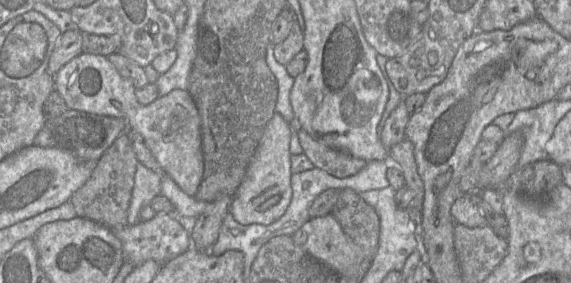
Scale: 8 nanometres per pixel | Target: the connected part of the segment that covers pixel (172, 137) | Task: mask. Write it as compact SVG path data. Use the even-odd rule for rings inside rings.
M85 52L73 58L57 72L55 90L63 97L68 109L123 119L128 125L128 130L134 130L143 136L164 173L170 176L186 194L193 197L196 195L203 177L204 161L201 117L189 91L175 89L148 105L142 105L136 98L136 88L133 83L121 76L106 56Z

